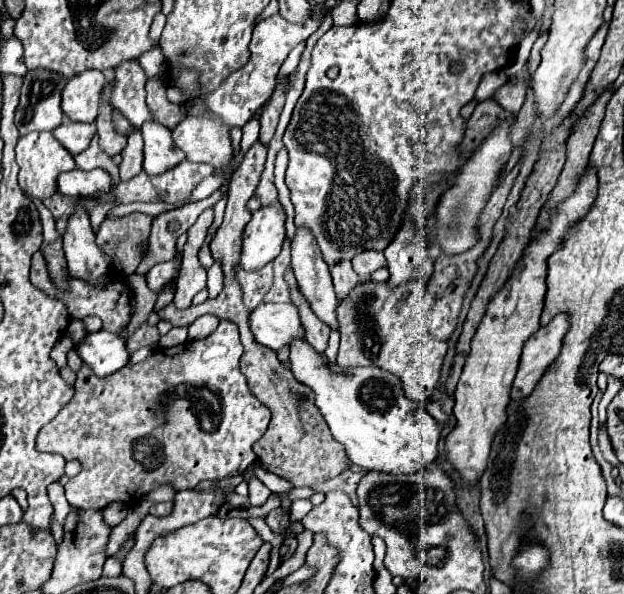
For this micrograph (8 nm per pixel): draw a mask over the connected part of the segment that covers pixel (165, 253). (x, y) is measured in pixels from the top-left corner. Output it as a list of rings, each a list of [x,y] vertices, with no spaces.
[[[218,189],[206,199],[191,203],[191,205],[185,205],[181,209],[167,211],[167,213],[155,217],[151,237],[149,237],[147,257],[143,257],[143,261],[141,261],[143,275],[153,265],[173,259],[175,257],[175,241],[177,241],[177,237],[181,233],[185,233],[193,225],[193,221],[205,209],[213,207],[221,197],[223,197],[223,193]]]

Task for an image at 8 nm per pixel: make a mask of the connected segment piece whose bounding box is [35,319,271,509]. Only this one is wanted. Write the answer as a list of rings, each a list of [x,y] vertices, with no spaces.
[[[221,319],[209,337],[157,349],[147,359],[127,365],[109,377],[97,377],[83,365],[77,373],[75,397],[61,409],[59,417],[39,431],[35,443],[37,451],[59,453],[65,461],[81,463],[81,471],[65,485],[69,505],[75,509],[105,509],[111,503],[141,499],[159,485],[171,485],[181,491],[183,487],[195,489],[201,481],[243,475],[255,461],[253,445],[267,431],[271,411],[249,391],[245,375],[239,371],[241,353],[239,331],[231,321]]]

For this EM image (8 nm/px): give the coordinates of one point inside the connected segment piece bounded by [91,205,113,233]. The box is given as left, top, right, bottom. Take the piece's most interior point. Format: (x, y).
(98, 214)

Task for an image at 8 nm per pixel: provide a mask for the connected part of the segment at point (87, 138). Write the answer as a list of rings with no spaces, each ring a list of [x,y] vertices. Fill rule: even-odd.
[[[73,121],[63,123],[63,125],[59,125],[59,129],[53,131],[53,135],[55,135],[73,155],[85,151],[85,149],[89,147],[89,143],[91,143],[91,139],[93,139],[95,133],[97,133],[95,125],[73,123]]]

